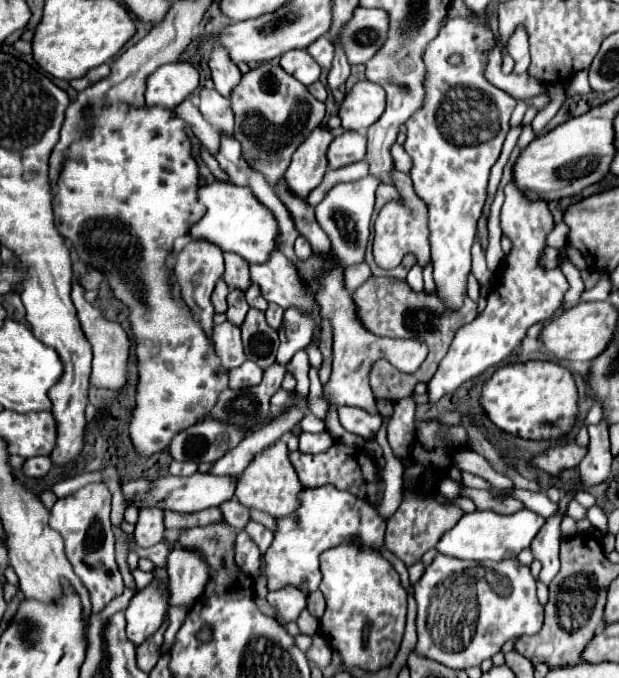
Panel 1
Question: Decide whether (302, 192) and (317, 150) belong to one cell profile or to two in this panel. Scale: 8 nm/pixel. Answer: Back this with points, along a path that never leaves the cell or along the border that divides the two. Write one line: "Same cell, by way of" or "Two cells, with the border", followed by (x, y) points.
Same cell, by way of (305, 171)

